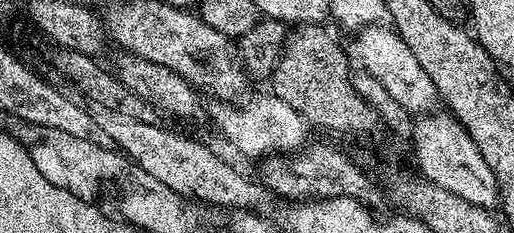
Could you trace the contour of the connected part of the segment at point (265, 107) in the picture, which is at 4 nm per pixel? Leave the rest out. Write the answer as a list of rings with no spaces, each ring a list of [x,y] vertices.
[[[273,92],[252,94],[243,101],[243,108],[234,102],[213,101],[212,106],[207,107],[207,115],[210,114],[225,138],[248,158],[258,160],[275,154],[291,154],[301,149],[307,141],[305,118]]]

